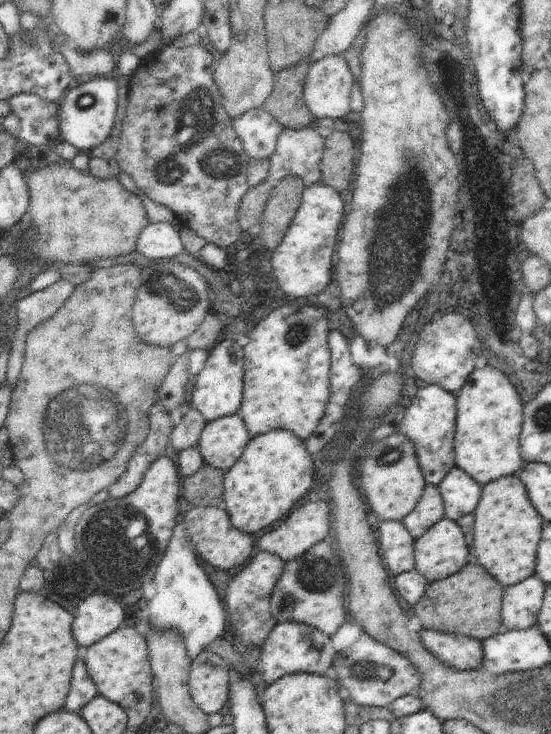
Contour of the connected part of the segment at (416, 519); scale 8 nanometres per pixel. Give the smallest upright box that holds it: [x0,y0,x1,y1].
[402,484,444,539]

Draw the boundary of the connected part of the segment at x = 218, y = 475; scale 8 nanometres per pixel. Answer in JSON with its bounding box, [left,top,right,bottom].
[182,464,224,507]

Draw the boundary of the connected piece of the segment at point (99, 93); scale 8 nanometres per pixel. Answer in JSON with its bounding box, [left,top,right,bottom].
[59,77,119,152]

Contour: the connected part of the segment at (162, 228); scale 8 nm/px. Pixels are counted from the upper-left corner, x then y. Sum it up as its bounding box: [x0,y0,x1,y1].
[135,222,185,260]

